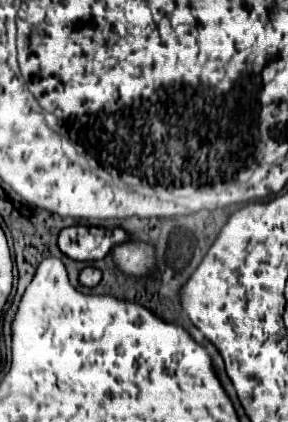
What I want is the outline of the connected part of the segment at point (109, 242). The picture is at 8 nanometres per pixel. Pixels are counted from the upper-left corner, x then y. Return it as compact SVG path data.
M70 226L58 236L58 248L62 254L80 262L102 260L114 246L122 242L128 242L128 234L122 228Z

